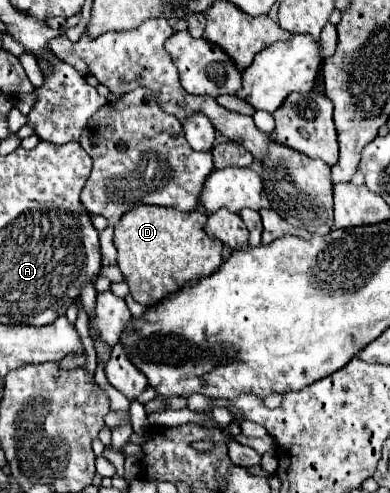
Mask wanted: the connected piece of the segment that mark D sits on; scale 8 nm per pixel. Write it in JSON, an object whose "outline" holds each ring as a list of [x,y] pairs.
{"outline":[[[142,205],[142,207],[134,207],[134,211],[128,211],[120,223],[114,227],[114,247],[118,251],[116,255],[116,263],[124,275],[124,281],[130,287],[130,295],[142,303],[144,307],[150,307],[154,303],[158,303],[160,299],[164,299],[166,295],[178,291],[182,287],[182,283],[186,285],[192,279],[200,279],[206,277],[210,273],[214,273],[220,265],[222,265],[222,243],[218,243],[218,239],[210,239],[204,231],[208,215],[204,211],[190,211],[190,213],[182,213],[182,211],[174,211],[172,207],[150,207],[150,205]]]}

